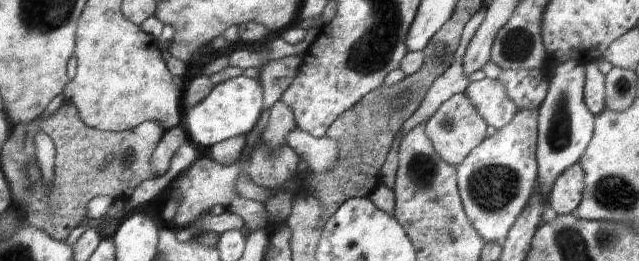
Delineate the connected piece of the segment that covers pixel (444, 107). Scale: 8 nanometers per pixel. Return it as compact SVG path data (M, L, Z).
M457 93L443 101L437 112L427 120L425 130L427 138L431 139L434 145L435 154L438 154L443 162L451 166L461 165L469 156L470 152L485 141L485 130L487 122L475 108L464 93Z

